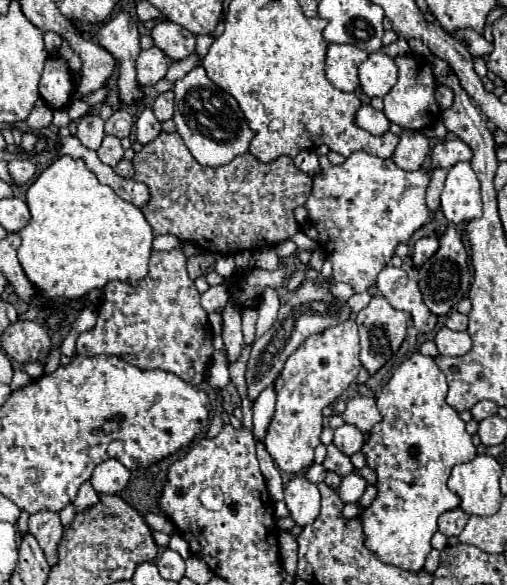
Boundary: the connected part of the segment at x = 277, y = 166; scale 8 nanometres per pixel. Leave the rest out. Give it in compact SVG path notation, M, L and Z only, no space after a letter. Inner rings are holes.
M162 132L154 142L146 144L134 156L134 180L148 184L150 188L150 202L142 208L146 220L150 222L154 236L160 234L174 234L182 242L196 244L200 248L212 248L208 252L220 254L236 254L242 250L262 250L270 248L298 232L298 224L294 220L294 208L302 206L312 192L312 178L298 170L288 156L280 156L278 160L264 164L250 152L234 158L226 166L208 168L200 166L190 150L184 146L180 134Z

